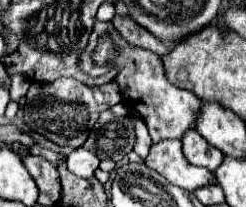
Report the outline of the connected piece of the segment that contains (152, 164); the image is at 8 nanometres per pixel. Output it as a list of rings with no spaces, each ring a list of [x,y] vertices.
[[[165,140],[165,142],[155,142],[149,150],[149,156],[145,160],[149,168],[157,170],[161,176],[165,176],[171,184],[181,186],[185,190],[197,190],[205,184],[217,182],[213,172],[191,166],[183,152],[181,152],[181,140]]]

